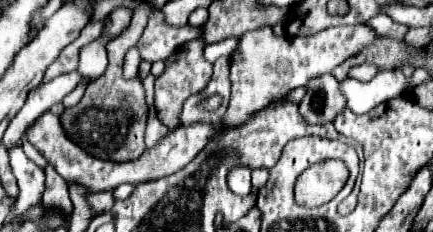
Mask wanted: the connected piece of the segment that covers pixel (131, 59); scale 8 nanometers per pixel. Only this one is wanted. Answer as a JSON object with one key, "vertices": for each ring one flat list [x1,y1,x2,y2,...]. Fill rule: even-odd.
{"vertices":[[132,48,132,50,128,50,128,54,126,54,126,58,124,58,124,76,126,78,134,78,136,76,136,72,138,72,138,64,140,64,140,58,138,58,138,52]]}

